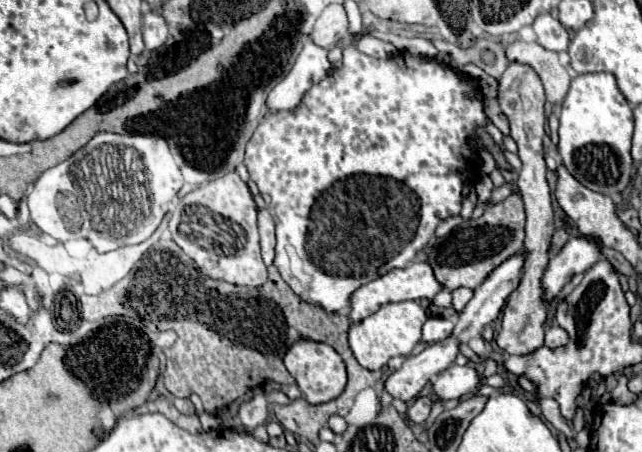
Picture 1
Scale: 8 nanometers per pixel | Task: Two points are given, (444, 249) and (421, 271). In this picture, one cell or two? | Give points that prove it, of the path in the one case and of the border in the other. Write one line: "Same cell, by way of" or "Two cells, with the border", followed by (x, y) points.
Two cells, with the border (424, 257), (426, 261), (429, 261), (429, 264), (431, 264), (432, 269), (435, 271), (435, 278), (439, 280), (440, 285), (444, 286), (444, 289)

